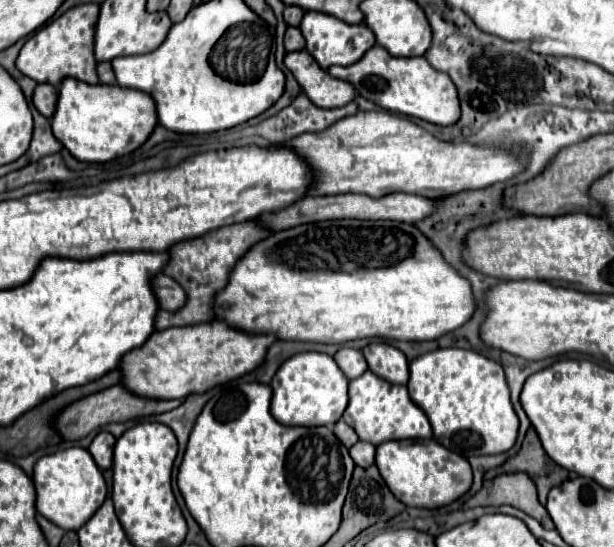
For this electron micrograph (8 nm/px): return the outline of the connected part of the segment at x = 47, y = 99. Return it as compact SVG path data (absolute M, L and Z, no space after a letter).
M47 83L37 85L35 91L33 91L33 105L35 105L35 109L37 109L41 115L45 115L47 119L51 117L53 109L55 109L57 93L59 93L59 91L57 91L53 85L47 85Z

